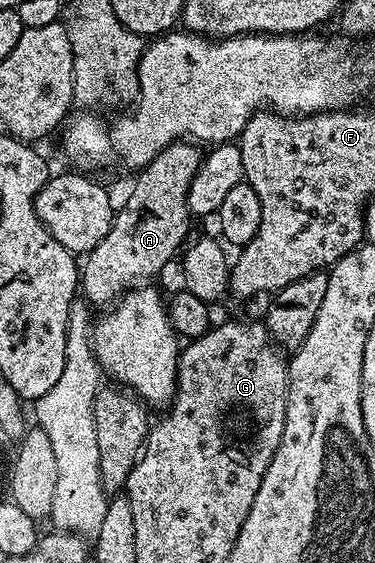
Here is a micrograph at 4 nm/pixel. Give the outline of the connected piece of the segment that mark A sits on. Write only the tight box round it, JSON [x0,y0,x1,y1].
[79,139,203,306]

